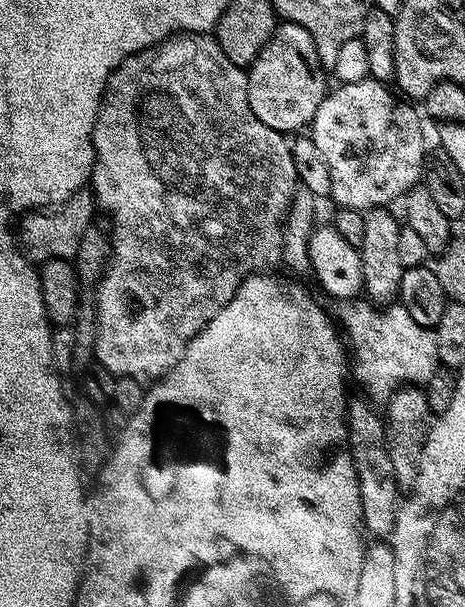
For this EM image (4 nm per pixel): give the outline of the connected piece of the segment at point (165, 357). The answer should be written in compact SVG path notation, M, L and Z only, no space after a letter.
M176 33L170 37L164 38L162 41L145 48L144 51L138 51L135 55L129 55L120 62L119 66L111 72L111 76L107 78L107 88L103 90L103 98L99 105L99 115L95 118L95 132L91 135L93 141L93 149L95 150L95 164L91 170L89 180L89 190L95 197L98 210L103 211L111 218L111 227L109 226L109 258L107 266L103 268L103 276L99 278L99 286L95 289L95 349L94 358L101 365L105 365L105 369L110 375L116 377L133 377L133 381L150 385L163 376L168 375L176 365L181 361L181 357L185 353L185 349L189 345L189 341L193 341L193 337L197 337L197 333L201 333L201 329L205 329L205 325L209 321L213 321L213 317L217 317L217 313L221 313L221 309L225 309L225 305L237 293L237 289L243 284L243 280L248 275L254 275L263 267L271 258L280 254L283 246L283 220L287 218L287 210L291 204L291 198L295 196L297 190L297 180L295 177L295 166L293 165L293 157L291 156L291 143L288 136L282 131L274 131L269 129L269 125L265 125L261 121L257 121L257 117L253 113L253 109L249 109L249 93L247 92L247 71L242 67L233 65L233 61L229 61L229 57L225 57L225 53L221 49L221 45L210 34L207 33Z

